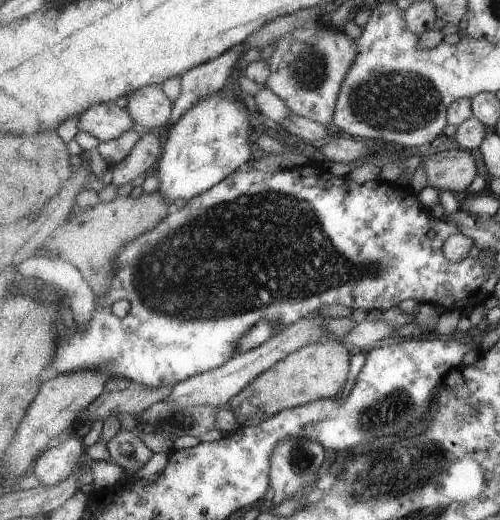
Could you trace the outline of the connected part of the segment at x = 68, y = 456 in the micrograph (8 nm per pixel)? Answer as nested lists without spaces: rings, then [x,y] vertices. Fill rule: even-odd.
[[[84,436],[72,438],[42,453],[35,465],[35,474],[44,486],[58,485],[77,470],[83,462],[84,453],[86,453]]]

